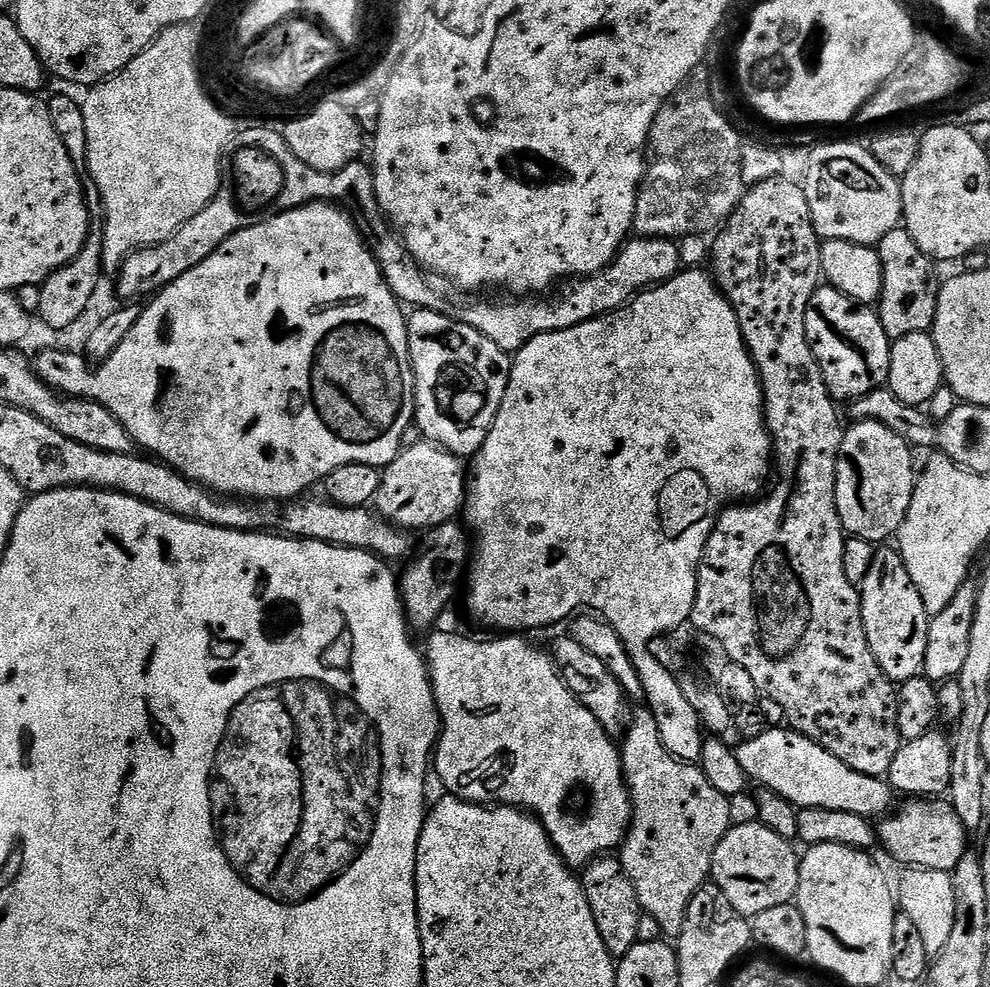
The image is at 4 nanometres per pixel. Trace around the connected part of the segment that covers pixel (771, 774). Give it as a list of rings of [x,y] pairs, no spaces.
[[[772,728],[742,743],[735,749],[736,757],[746,770],[749,779],[760,782],[767,791],[772,791],[797,809],[822,808],[835,812],[854,813],[867,820],[878,820],[885,817],[892,809],[896,794],[891,785],[881,777],[858,774],[850,770],[844,762],[835,758],[824,747],[818,746],[808,736],[792,728]]]

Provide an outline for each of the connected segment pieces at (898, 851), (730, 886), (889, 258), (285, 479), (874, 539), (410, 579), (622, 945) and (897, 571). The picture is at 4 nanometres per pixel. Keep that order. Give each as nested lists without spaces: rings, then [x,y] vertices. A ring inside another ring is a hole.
[[[916,798],[905,804],[908,805],[901,812],[893,811],[887,818],[879,821],[879,847],[884,847],[898,863],[908,868],[929,868],[950,874],[970,848],[970,834],[962,826],[951,803],[940,798],[931,802]]]
[[[759,822],[739,824],[729,828],[722,842],[718,842],[718,850],[714,850],[711,883],[716,883],[716,888],[724,895],[725,902],[733,908],[729,909],[740,918],[751,918],[762,914],[762,910],[772,909],[773,906],[793,903],[800,877],[800,856],[792,849],[793,841],[774,834],[774,830]]]
[[[903,226],[890,230],[890,234],[875,245],[875,249],[882,262],[882,290],[878,301],[882,329],[892,342],[906,338],[906,334],[931,333],[938,308],[937,261],[930,259],[919,248],[918,242],[910,238]]]
[[[331,202],[307,204],[294,210],[272,216],[246,230],[238,230],[206,262],[198,262],[194,270],[186,270],[182,278],[170,282],[161,292],[151,297],[152,304],[141,311],[134,330],[122,338],[122,346],[95,367],[79,351],[63,352],[52,348],[35,361],[37,374],[50,387],[66,396],[79,396],[81,400],[96,400],[130,434],[133,445],[151,454],[162,464],[176,469],[187,480],[195,480],[213,494],[243,498],[257,502],[287,502],[305,495],[307,488],[319,485],[338,466],[374,464],[386,466],[405,447],[404,435],[414,424],[416,415],[416,376],[412,372],[408,349],[408,316],[399,300],[390,290],[382,270],[365,246],[356,228],[356,221],[343,207]]]
[[[857,420],[847,425],[836,463],[836,509],[849,537],[880,546],[899,533],[916,489],[918,464],[916,468],[912,455],[912,445],[882,422]]]
[[[449,522],[431,529],[427,533],[428,536],[424,540],[424,553],[413,555],[411,559],[407,561],[404,576],[399,577],[398,583],[400,585],[400,599],[404,601],[404,615],[408,618],[408,623],[413,629],[416,628],[428,628],[431,629],[436,619],[443,614],[448,608],[448,603],[452,600],[452,595],[456,592],[456,583],[461,583],[462,577],[466,572],[466,565],[473,559],[474,556],[474,544],[470,537],[470,532],[463,523]]]
[[[605,854],[586,865],[582,872],[582,883],[586,902],[590,902],[590,910],[594,914],[594,922],[598,922],[598,934],[602,934],[602,942],[606,942],[613,957],[625,956],[641,939],[642,909],[638,902],[638,894],[634,894],[634,882],[630,882],[615,855]]]
[[[882,546],[876,551],[870,572],[860,585],[860,604],[866,642],[878,666],[893,684],[899,686],[924,671],[930,617],[899,551],[888,547]]]

